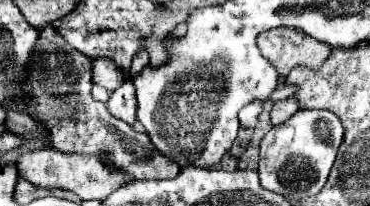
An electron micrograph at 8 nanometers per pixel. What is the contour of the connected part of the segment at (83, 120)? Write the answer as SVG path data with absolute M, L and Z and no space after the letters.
M49 23L43 25L41 31L41 39L35 47L35 63L29 69L29 93L37 107L37 117L51 131L53 147L63 153L87 155L105 151L119 169L127 169L135 179L173 179L181 171L181 165L157 153L147 133L139 133L125 121L113 117L105 103L91 97L91 59L71 49L61 37L51 37L53 27Z

